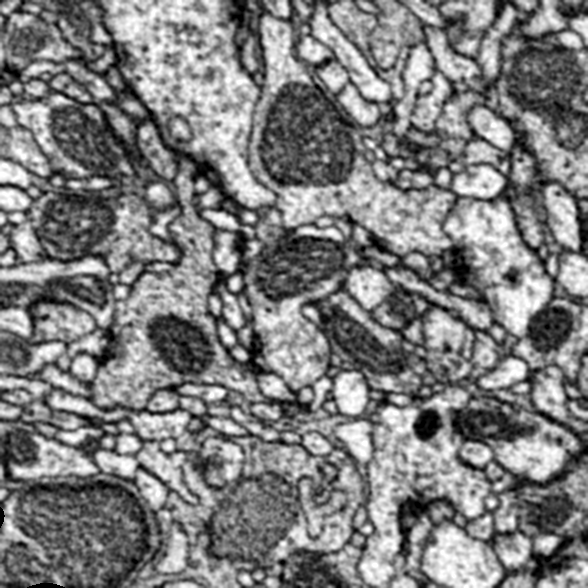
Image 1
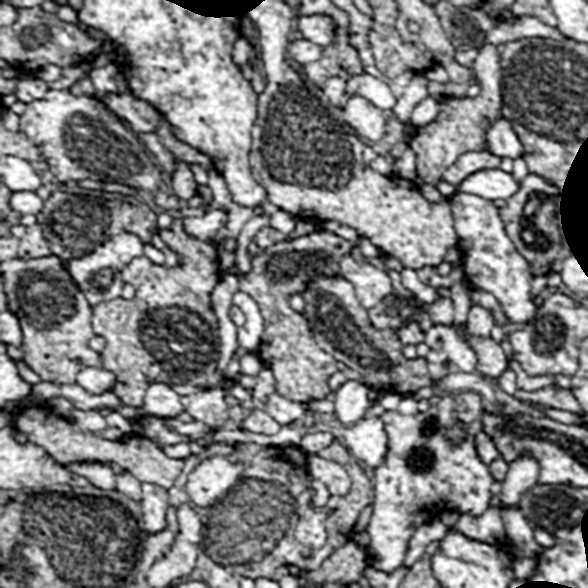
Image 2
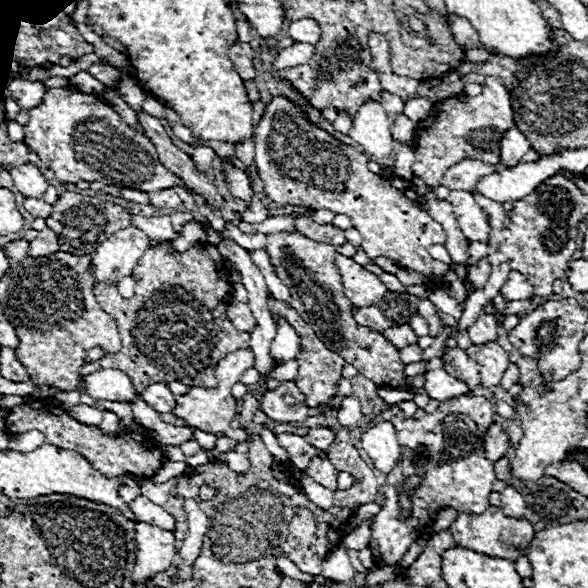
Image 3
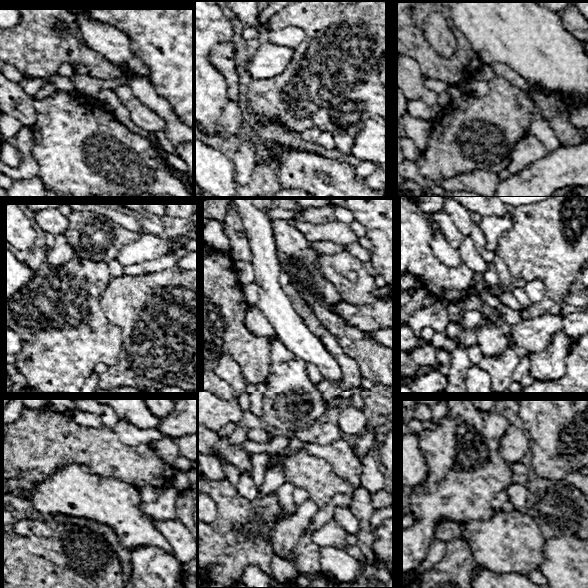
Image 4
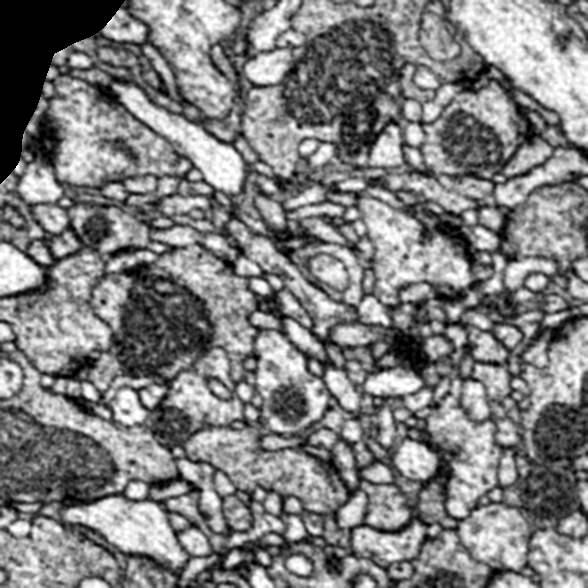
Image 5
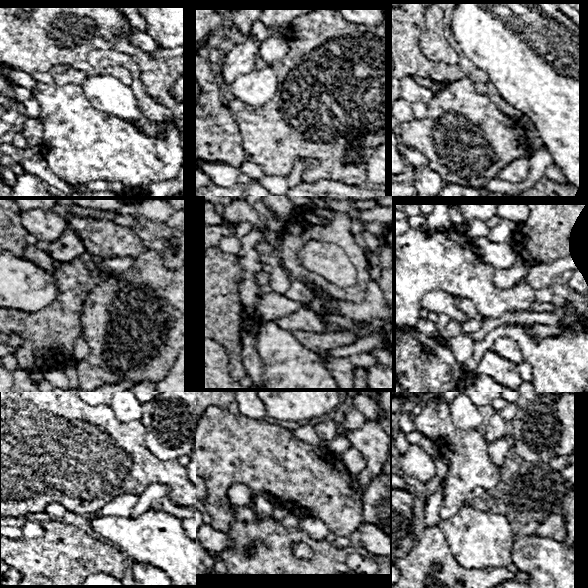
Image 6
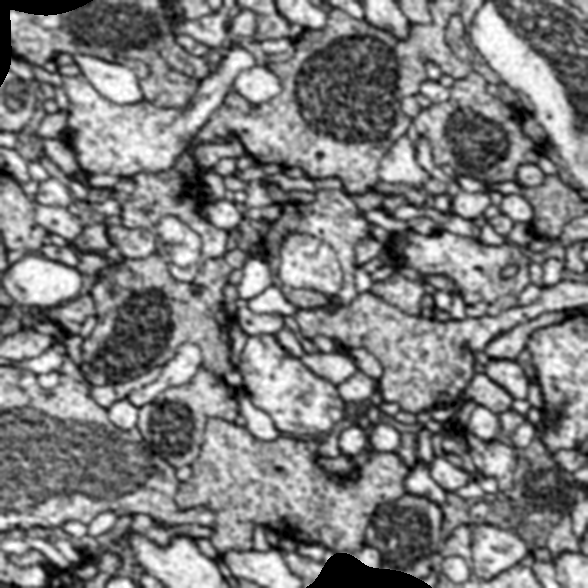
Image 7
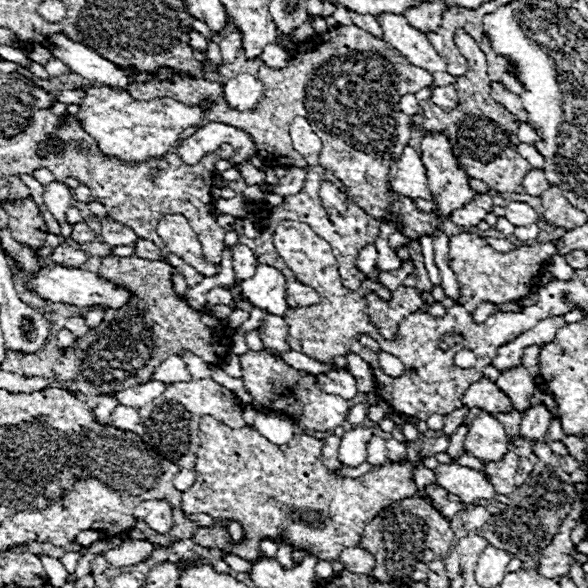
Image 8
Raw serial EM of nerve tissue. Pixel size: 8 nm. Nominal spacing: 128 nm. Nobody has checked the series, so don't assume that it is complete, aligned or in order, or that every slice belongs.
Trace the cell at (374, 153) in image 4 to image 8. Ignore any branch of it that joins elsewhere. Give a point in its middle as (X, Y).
(409, 177)

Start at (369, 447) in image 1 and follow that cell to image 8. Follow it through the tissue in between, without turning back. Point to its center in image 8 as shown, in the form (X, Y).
(473, 487)

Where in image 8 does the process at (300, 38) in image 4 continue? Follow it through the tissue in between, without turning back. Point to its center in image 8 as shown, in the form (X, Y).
(276, 57)

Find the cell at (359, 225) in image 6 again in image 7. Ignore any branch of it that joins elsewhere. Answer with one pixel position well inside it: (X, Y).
(363, 281)

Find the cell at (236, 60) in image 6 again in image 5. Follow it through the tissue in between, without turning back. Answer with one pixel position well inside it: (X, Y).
(263, 35)

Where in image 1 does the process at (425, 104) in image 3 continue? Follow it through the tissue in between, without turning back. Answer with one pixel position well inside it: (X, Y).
(429, 108)

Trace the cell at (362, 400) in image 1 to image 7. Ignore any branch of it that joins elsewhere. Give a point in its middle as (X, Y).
(353, 441)

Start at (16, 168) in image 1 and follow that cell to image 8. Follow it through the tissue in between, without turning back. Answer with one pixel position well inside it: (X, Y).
(58, 197)

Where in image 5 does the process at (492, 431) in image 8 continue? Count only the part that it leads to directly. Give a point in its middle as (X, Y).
(475, 403)

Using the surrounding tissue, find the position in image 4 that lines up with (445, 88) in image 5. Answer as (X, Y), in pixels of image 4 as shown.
(450, 90)

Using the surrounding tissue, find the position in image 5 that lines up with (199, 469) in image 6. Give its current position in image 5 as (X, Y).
(201, 483)

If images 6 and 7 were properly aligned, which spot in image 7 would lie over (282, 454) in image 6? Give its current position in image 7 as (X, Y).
(284, 468)

